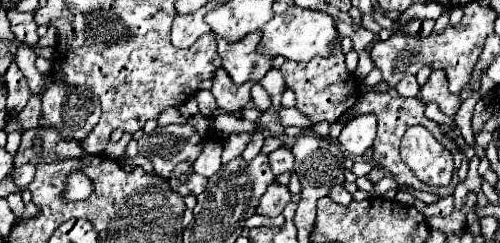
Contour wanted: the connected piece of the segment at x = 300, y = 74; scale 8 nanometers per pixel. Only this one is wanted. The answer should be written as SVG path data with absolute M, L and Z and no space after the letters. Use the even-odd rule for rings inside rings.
M338 38L331 53L336 53L327 58L315 58L307 64L301 62L285 62L279 70L285 78L287 88L295 92L297 104L295 108L309 116L313 122L337 122L355 102L357 102L357 84L353 80L353 74L345 66L345 54Z

